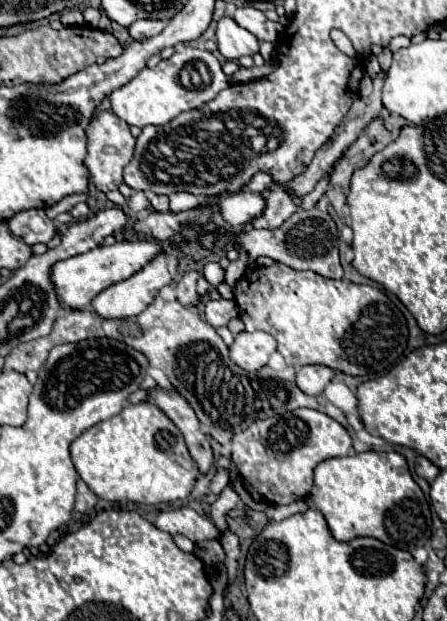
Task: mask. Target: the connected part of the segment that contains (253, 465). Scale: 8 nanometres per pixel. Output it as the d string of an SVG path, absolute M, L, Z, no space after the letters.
M294 409L286 415L274 415L264 421L256 421L256 425L250 425L244 433L236 433L232 437L232 463L240 471L240 477L256 487L256 491L262 495L266 503L276 505L290 505L298 499L304 499L312 489L312 471L320 461L332 459L332 457L344 457L352 449L352 439L348 431L330 419L328 415L316 411L316 409Z

